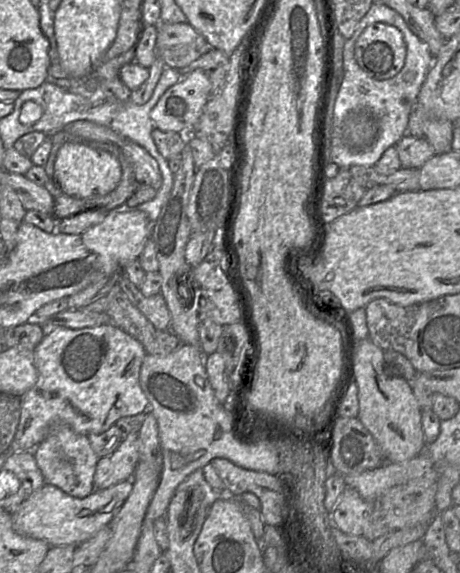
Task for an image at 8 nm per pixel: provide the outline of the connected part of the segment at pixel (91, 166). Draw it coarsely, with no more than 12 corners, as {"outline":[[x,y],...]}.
{"outline":[[85,141],[59,148],[55,175],[64,193],[111,192],[121,166]]}

